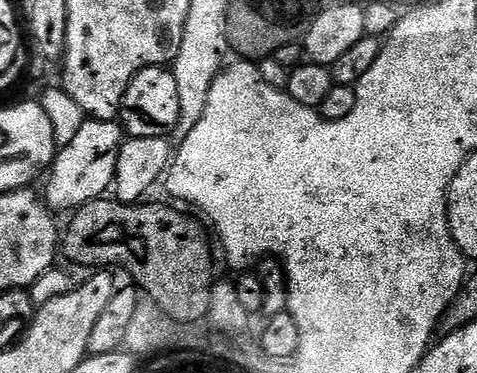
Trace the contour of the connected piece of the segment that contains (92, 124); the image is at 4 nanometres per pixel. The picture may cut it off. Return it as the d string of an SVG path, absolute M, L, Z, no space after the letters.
M100 118L85 120L77 136L69 144L59 146L55 160L49 167L45 201L52 211L74 212L87 202L98 202L112 189L115 181L118 152L125 141L125 131L118 121L106 122Z

